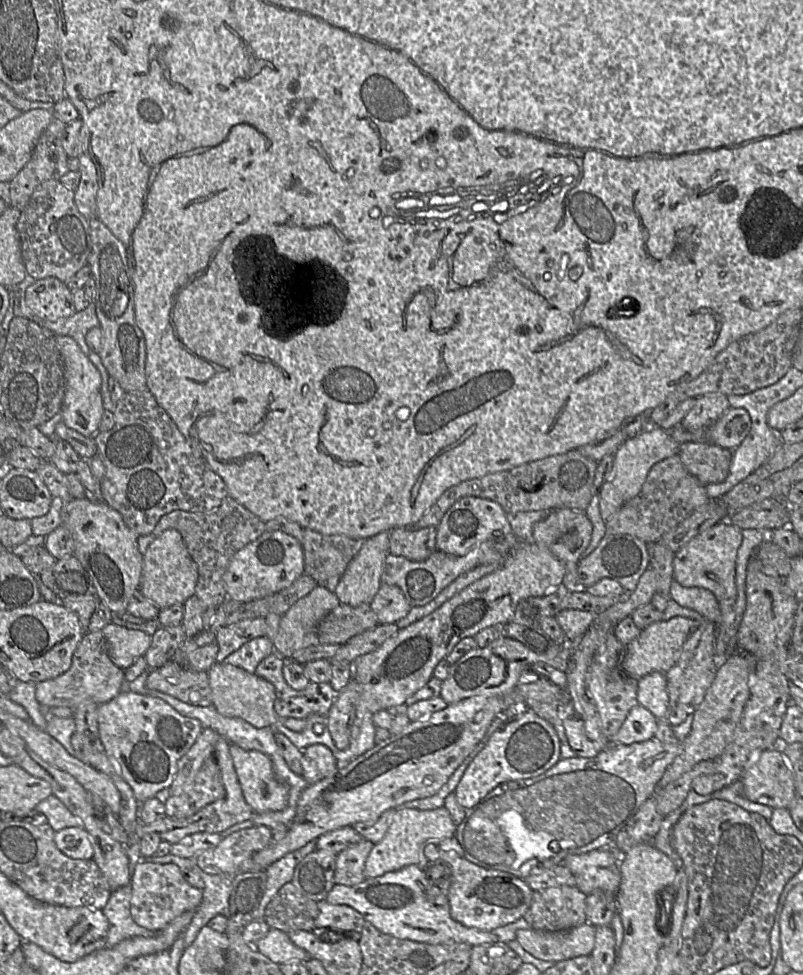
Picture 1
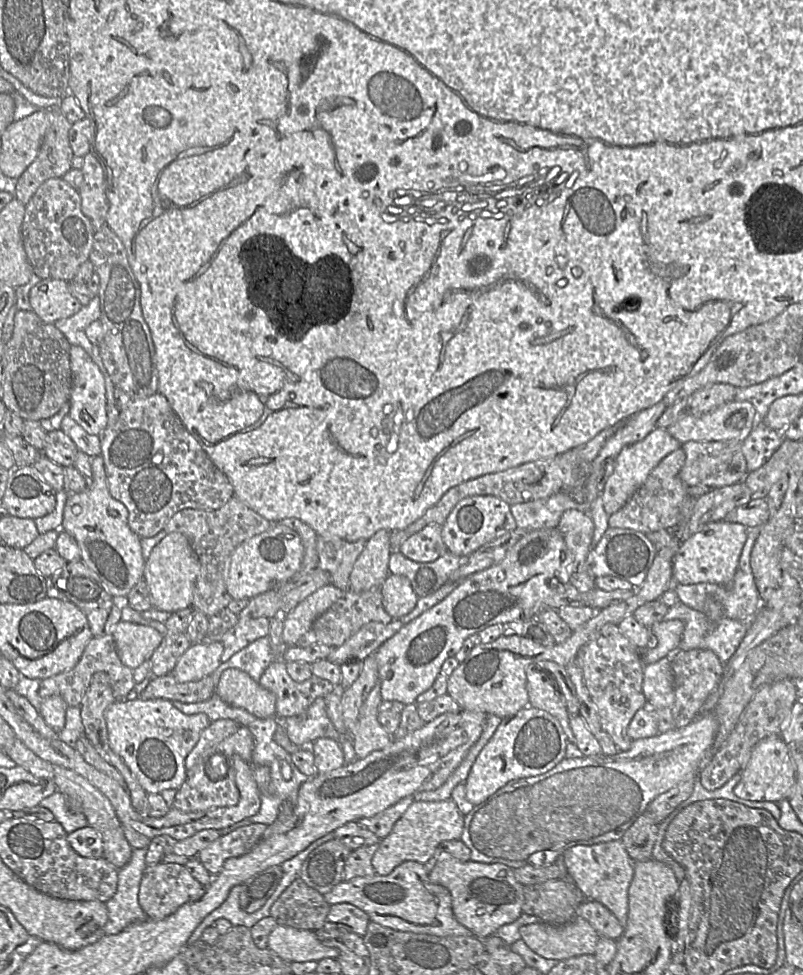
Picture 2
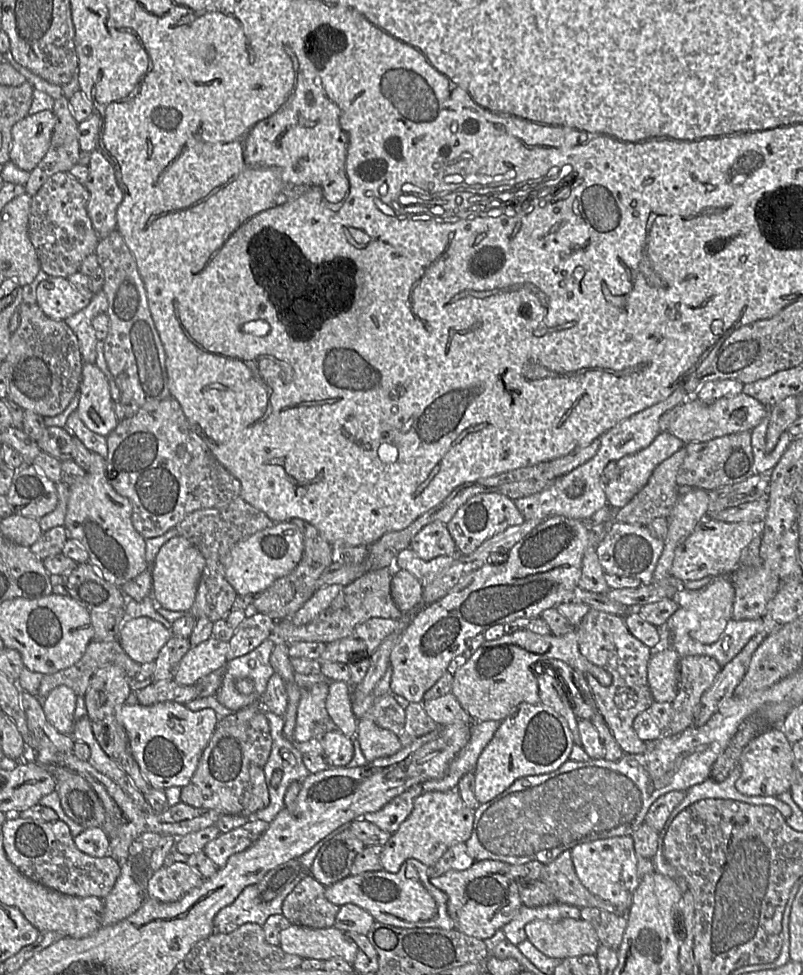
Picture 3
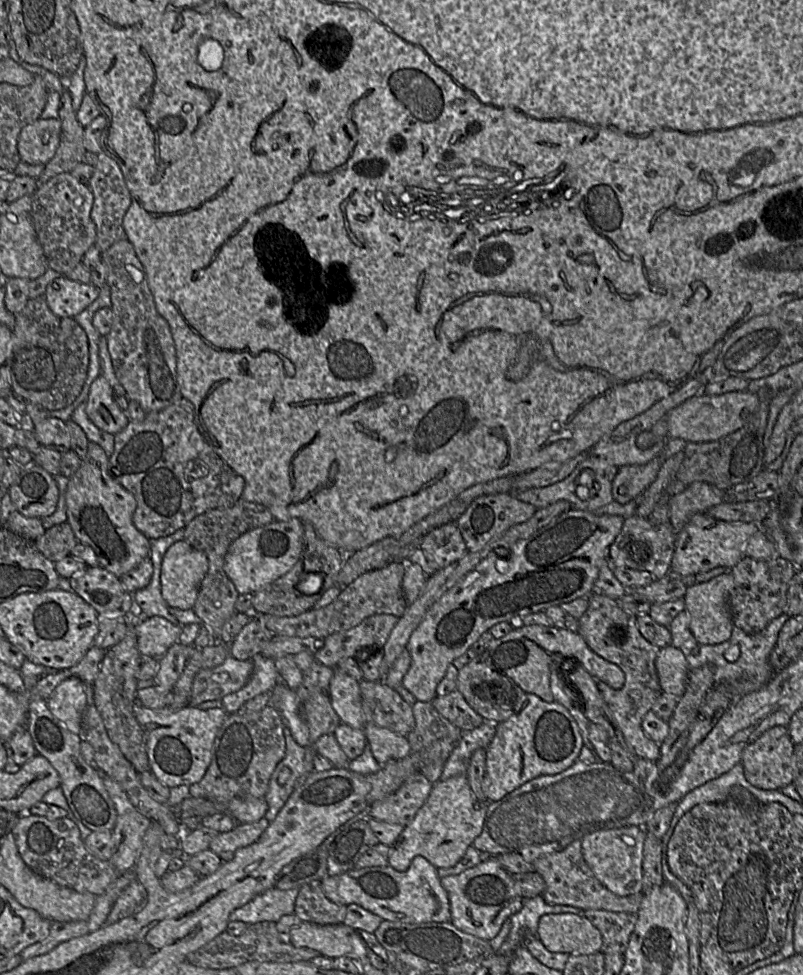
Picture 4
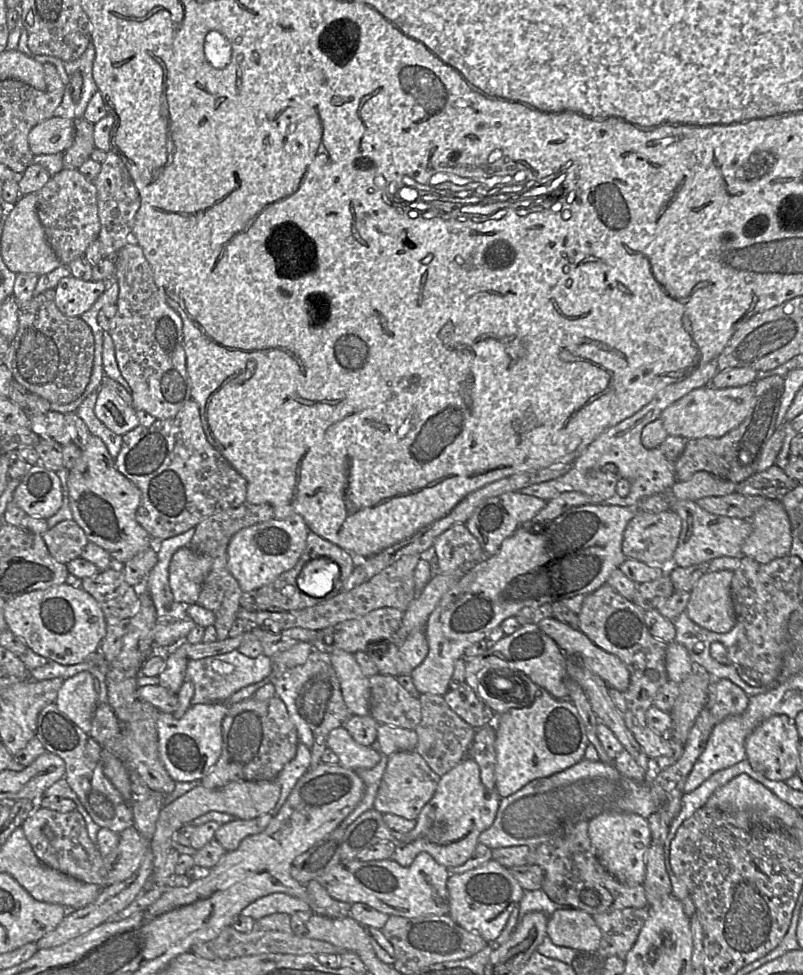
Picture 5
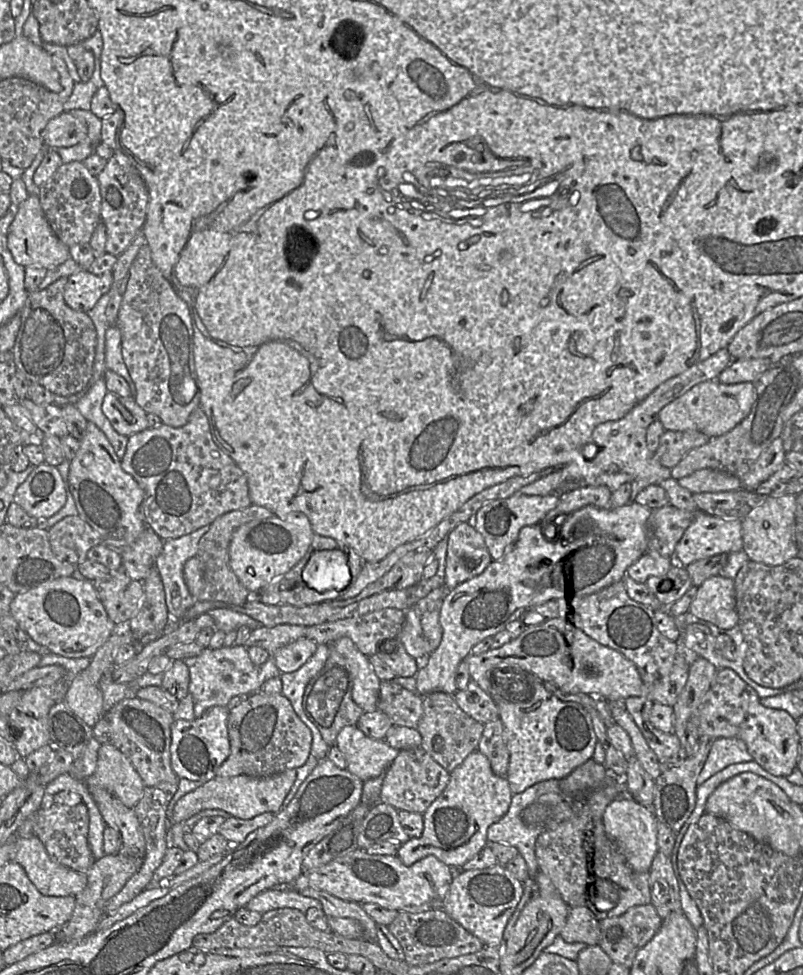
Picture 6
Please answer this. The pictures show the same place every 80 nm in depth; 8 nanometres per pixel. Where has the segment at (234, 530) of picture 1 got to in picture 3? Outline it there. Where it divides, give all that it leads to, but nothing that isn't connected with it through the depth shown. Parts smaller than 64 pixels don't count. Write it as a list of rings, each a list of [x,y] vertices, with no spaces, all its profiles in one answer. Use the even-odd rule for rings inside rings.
[[[236,497],[224,507],[191,512],[174,527],[179,536],[187,538],[200,550],[206,561],[194,603],[189,610],[191,614],[196,618],[204,617],[215,622],[232,611],[233,602],[238,594],[225,577],[226,557],[236,543],[272,527],[274,523],[264,512],[247,503],[242,497]]]

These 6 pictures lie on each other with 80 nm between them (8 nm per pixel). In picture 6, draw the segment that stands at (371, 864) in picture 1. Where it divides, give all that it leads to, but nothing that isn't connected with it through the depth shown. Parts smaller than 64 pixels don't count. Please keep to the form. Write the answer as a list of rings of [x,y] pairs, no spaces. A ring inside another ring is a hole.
[[[475,750],[450,773],[444,791],[423,813],[421,836],[402,843],[397,856],[406,866],[432,855],[450,867],[461,867],[487,846],[488,828],[506,815],[512,796],[507,778],[495,774],[489,759]]]

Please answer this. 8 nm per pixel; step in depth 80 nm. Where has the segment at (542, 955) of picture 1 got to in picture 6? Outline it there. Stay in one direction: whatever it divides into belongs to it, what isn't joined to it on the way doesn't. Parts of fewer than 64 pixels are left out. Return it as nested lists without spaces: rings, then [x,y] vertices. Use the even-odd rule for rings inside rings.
[[[571,907],[559,936],[567,943],[597,945],[600,938],[599,920],[586,907]]]

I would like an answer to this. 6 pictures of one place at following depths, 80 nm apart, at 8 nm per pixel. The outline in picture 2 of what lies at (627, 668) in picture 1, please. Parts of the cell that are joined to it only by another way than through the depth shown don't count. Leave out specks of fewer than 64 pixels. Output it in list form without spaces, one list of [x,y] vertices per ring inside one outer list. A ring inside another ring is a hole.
[[[678,619],[661,621],[650,627],[652,644],[642,652],[645,665],[671,656],[678,650],[684,631],[684,622]]]

